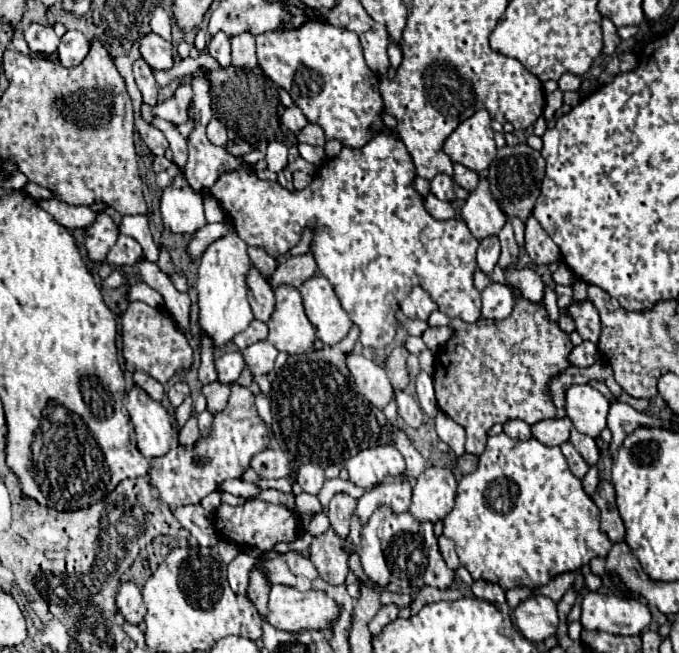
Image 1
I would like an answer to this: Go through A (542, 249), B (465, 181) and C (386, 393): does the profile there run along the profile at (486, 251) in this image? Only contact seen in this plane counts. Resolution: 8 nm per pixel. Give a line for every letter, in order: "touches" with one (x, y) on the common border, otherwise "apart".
A: apart
B: apart
C: apart

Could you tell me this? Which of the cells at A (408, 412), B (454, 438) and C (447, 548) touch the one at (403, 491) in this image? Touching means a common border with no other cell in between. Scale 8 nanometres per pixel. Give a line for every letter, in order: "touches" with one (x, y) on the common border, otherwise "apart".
A: apart
B: apart
C: apart

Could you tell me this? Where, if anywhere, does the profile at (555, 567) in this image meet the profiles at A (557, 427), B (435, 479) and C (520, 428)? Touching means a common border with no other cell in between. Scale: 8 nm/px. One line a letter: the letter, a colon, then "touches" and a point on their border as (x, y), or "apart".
A: touches (544, 444)
B: touches (454, 500)
C: touches (515, 438)

